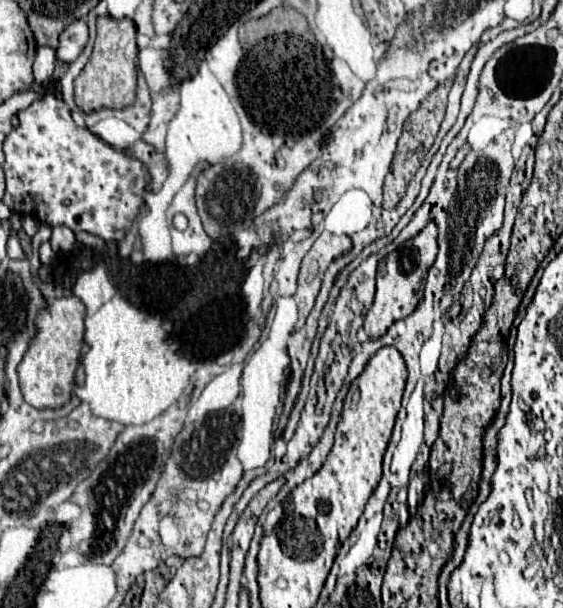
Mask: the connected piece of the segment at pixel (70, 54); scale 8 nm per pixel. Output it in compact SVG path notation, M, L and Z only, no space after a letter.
M78 19L62 31L56 57L64 63L72 63L82 53L86 43L88 43L88 23L86 19Z

